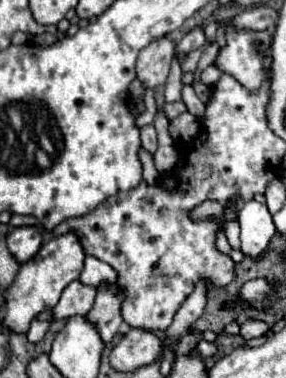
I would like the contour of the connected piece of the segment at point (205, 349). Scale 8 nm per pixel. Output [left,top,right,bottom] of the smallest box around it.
[191,338,217,358]

